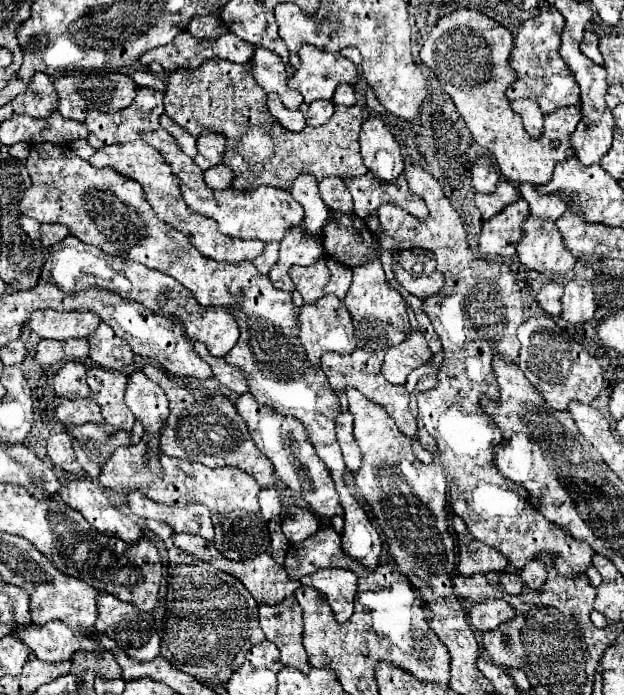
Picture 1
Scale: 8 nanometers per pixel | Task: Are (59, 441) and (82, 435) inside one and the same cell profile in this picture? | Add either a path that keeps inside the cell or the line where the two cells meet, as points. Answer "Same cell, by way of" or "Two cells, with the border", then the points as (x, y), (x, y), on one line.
Two cells, with the border (61, 429), (63, 431), (66, 431), (72, 437), (73, 449), (76, 460), (82, 465), (82, 468), (84, 468), (84, 470), (86, 471), (87, 477)

